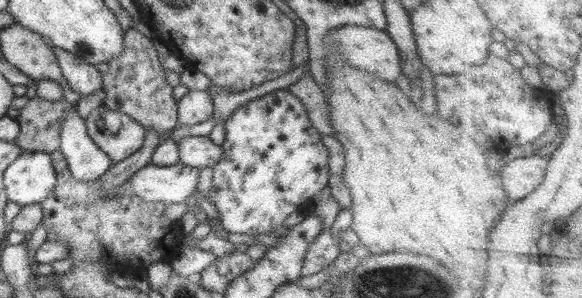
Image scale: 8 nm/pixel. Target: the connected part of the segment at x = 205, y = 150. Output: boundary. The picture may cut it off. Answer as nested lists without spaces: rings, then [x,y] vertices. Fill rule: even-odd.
[[[189,136],[181,138],[177,144],[179,144],[179,161],[189,167],[213,167],[219,159],[223,159],[223,148],[214,144],[209,136]]]

